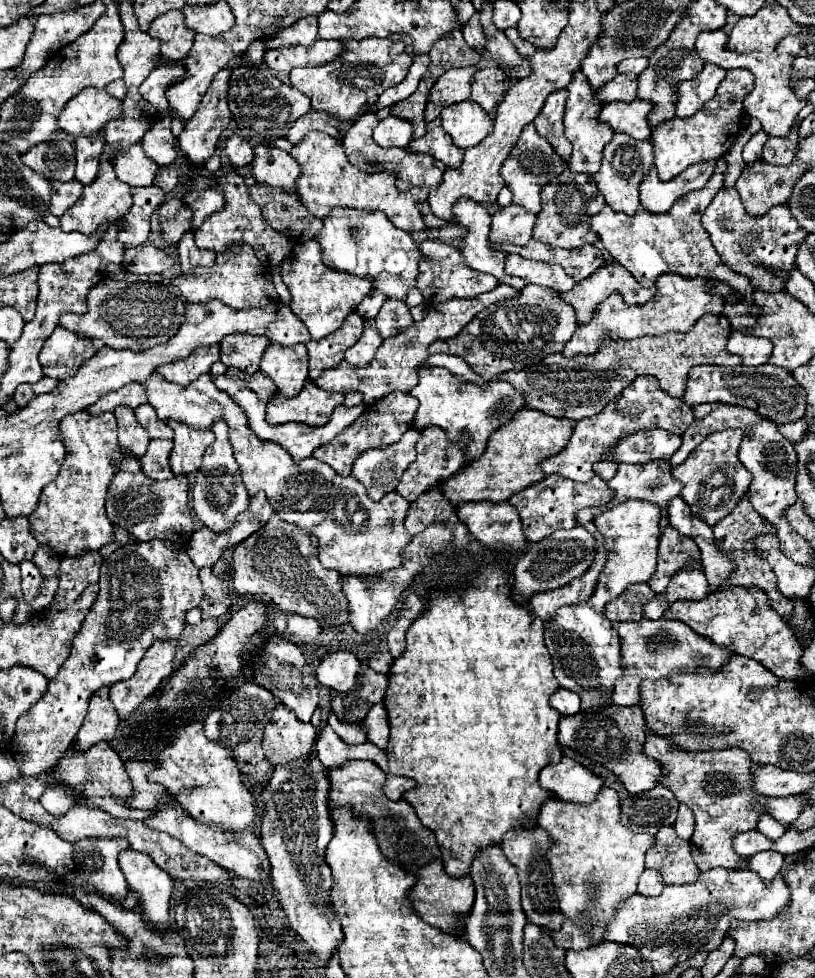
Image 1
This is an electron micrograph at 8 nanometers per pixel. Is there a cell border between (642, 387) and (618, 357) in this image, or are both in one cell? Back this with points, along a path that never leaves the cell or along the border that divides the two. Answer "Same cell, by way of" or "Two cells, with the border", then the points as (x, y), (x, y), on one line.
Two cells, with the border (616, 399), (627, 386), (630, 386), (630, 383), (635, 378), (638, 378), (638, 375), (653, 375), (658, 380), (659, 386), (669, 395)

